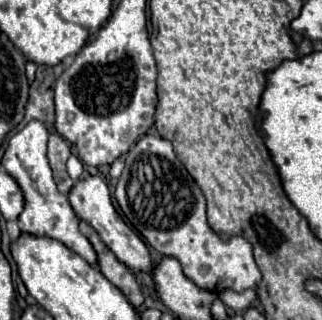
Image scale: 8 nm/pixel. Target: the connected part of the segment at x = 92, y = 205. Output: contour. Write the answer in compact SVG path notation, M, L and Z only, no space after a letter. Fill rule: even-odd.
M93 175L93 177L85 177L85 179L79 179L71 191L69 191L69 203L73 207L73 211L77 213L79 219L87 221L97 233L99 237L103 239L103 243L119 257L119 261L123 261L129 269L133 271L149 271L153 267L153 261L151 261L151 255L145 247L145 243L127 227L127 223L121 219L121 215L117 213L117 209L113 207L111 203L111 193L109 193L109 187L107 183Z

